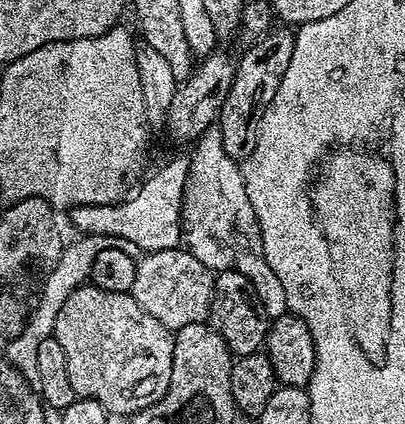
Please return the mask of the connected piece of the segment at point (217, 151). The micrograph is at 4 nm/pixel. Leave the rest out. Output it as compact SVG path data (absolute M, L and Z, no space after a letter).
M216 125L206 129L191 149L193 152L188 155L190 166L181 207L184 247L214 273L227 270L241 272L253 284L263 314L269 320L279 318L288 313L285 288L265 257L260 225L245 189L242 167L228 156Z

